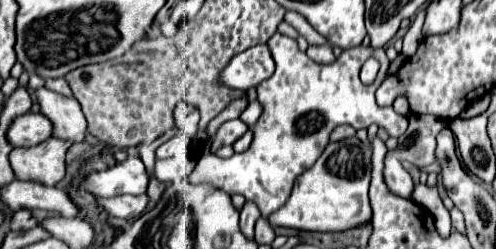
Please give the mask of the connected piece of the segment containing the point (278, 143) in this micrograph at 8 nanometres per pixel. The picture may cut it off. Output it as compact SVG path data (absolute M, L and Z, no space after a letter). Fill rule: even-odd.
M275 33L267 41L267 45L277 63L277 71L271 79L263 81L257 87L263 115L255 125L251 125L251 149L241 155L235 153L229 159L219 159L217 155L201 155L197 167L189 177L193 183L211 183L217 189L225 189L229 195L241 193L245 199L259 205L263 217L285 203L293 181L305 169L309 169L313 161L317 161L319 153L329 143L331 131L337 125L347 123L355 129L377 125L381 129L387 129L389 137L399 137L407 129L407 117L397 115L391 107L379 107L375 103L375 89L385 79L389 67L385 49L359 45L345 49L331 65L321 65L311 61L297 47L295 39L281 33ZM369 57L375 57L381 63L381 69L371 85L363 85L359 79L359 69Z

